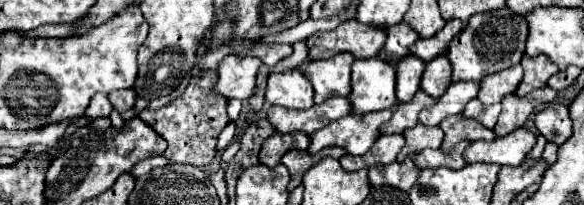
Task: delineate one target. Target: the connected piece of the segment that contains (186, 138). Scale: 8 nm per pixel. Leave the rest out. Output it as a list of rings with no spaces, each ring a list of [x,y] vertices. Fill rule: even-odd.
[[[213,69],[203,71],[201,75],[191,77],[185,93],[171,101],[169,105],[157,109],[157,111],[141,111],[139,117],[143,123],[147,123],[151,129],[155,129],[167,143],[165,157],[171,163],[189,163],[189,165],[209,165],[217,153],[217,137],[229,123],[227,117],[227,101],[217,99],[213,95],[213,83],[217,81],[217,73]]]

